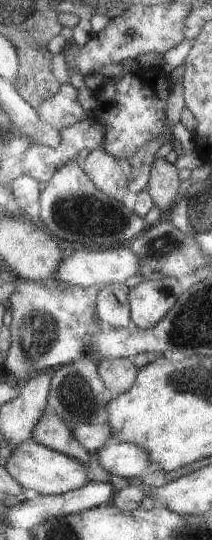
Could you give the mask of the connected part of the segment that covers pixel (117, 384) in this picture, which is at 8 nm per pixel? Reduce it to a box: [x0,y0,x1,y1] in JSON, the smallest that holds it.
[97,357,138,398]

